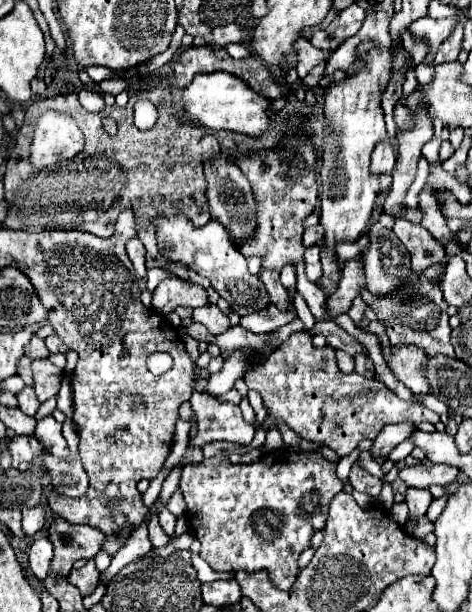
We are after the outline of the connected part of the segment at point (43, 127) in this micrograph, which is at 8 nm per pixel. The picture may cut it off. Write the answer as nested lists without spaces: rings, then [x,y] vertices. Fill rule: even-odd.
[[[51,110],[39,118],[31,142],[31,164],[37,170],[53,168],[55,164],[67,162],[83,150],[83,132],[71,116]]]

